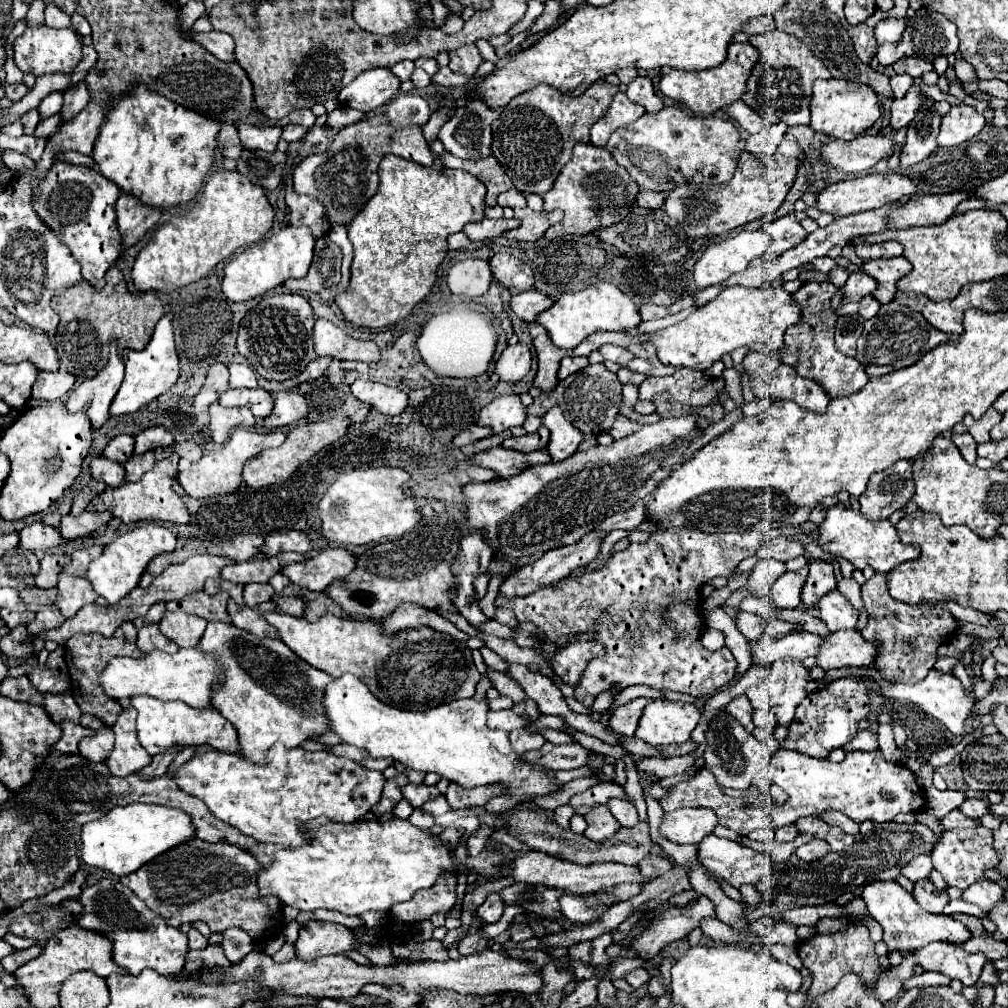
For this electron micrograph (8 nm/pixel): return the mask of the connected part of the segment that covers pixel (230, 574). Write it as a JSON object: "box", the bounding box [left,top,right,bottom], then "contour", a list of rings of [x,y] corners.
{"box":[221,553,305,585],"contour":[[[279,553],[275,557],[225,565],[221,569],[221,579],[227,579],[227,581],[233,581],[233,583],[243,583],[243,585],[247,585],[247,583],[267,583],[267,579],[271,575],[279,573],[281,567],[285,567],[293,561],[305,561],[305,555]]]}

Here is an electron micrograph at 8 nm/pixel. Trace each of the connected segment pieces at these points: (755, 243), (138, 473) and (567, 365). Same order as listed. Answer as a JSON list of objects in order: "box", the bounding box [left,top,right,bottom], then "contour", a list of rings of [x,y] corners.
[{"box":[693,229,771,289],"contour":[[[761,229],[757,231],[739,231],[725,241],[711,245],[701,259],[695,263],[693,277],[699,289],[719,285],[729,279],[733,273],[745,271],[747,263],[755,257],[761,257],[771,245],[771,239]]]},{"box":[125,451,155,481],"contour":[[[145,451],[145,453],[141,453],[141,455],[133,455],[133,457],[125,463],[125,471],[127,471],[125,479],[127,479],[127,481],[137,481],[137,479],[141,479],[143,473],[147,473],[147,471],[153,467],[153,463],[155,463],[153,451]]]},{"box":[559,357,589,379],"contour":[[[565,357],[563,361],[561,361],[561,367],[559,367],[559,379],[565,379],[565,377],[569,377],[571,373],[577,373],[577,371],[581,371],[581,369],[585,369],[589,365],[589,361],[587,361],[587,357]]]}]

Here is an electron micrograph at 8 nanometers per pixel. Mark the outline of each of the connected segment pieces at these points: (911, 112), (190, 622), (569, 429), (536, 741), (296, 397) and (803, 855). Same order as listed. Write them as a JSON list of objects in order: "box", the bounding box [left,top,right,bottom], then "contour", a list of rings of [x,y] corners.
[{"box":[891,87,921,131],"contour":[[[911,87],[909,93],[903,97],[903,99],[897,99],[893,101],[891,105],[891,127],[895,131],[903,129],[909,125],[909,121],[913,121],[915,117],[915,111],[917,107],[921,105],[921,99],[919,99],[919,89],[917,87]]]},{"box":[159,613,207,647],"contour":[[[165,613],[159,629],[161,633],[165,633],[165,637],[173,639],[179,647],[195,647],[197,641],[201,639],[201,633],[205,631],[207,621],[197,617],[197,615],[189,615],[189,613]]]},{"box":[541,407,583,461],"contour":[[[551,407],[541,421],[551,431],[547,451],[553,461],[563,461],[577,451],[577,445],[583,441],[583,433],[565,419],[559,407]]]},{"box":[509,729,545,753],"contour":[[[515,729],[509,733],[509,739],[511,739],[511,747],[515,753],[525,753],[525,751],[533,751],[533,749],[539,749],[545,739],[543,735],[539,733],[529,733],[525,729]]]},{"box":[263,391,309,429],"contour":[[[279,391],[273,397],[275,397],[275,407],[271,415],[263,419],[263,425],[267,429],[279,429],[291,425],[309,413],[307,399],[295,391]]]},{"box":[795,839,829,863],"contour":[[[811,839],[809,843],[797,847],[795,855],[805,861],[805,863],[811,863],[811,861],[819,861],[823,859],[825,855],[829,853],[829,843],[827,841],[821,841],[821,839]]]}]

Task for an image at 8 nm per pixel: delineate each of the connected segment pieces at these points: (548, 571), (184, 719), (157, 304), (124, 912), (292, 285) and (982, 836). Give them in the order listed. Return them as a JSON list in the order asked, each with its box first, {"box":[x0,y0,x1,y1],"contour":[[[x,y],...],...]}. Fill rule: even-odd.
[{"box":[499,533,601,597],"contour":[[[587,533],[585,537],[581,537],[581,541],[573,543],[573,545],[565,545],[565,547],[557,547],[553,551],[547,551],[543,557],[539,557],[537,561],[533,563],[527,563],[519,569],[515,569],[499,587],[499,595],[501,597],[525,597],[529,593],[533,593],[535,589],[541,589],[541,587],[549,587],[553,585],[555,581],[561,581],[565,579],[575,567],[579,565],[587,565],[595,559],[595,555],[599,553],[599,545],[601,541],[597,541],[597,537],[593,537],[593,533]]]},{"box":[131,695,237,755],"contour":[[[149,695],[131,697],[131,707],[137,709],[137,737],[149,755],[157,755],[173,745],[203,745],[209,743],[217,751],[237,753],[237,731],[215,709],[195,709],[183,701],[161,701]]]},{"box":[53,267,165,379],"contour":[[[117,267],[107,271],[103,289],[97,291],[81,279],[71,289],[65,289],[65,293],[53,297],[53,309],[61,317],[55,333],[55,349],[61,361],[59,369],[73,373],[77,379],[91,377],[105,365],[113,339],[121,341],[121,349],[143,349],[149,343],[157,321],[165,315],[163,303],[155,293],[129,293],[125,277]]]},{"box":[77,877,187,975],"contour":[[[103,877],[93,885],[83,887],[77,901],[83,905],[83,911],[77,919],[77,925],[87,931],[95,931],[107,937],[113,945],[113,961],[131,971],[139,973],[141,969],[153,969],[159,975],[177,975],[183,971],[187,947],[187,935],[179,929],[165,923],[165,919],[153,913],[129,887],[121,881]]]},{"box":[283,237,341,293],"contour":[[[321,237],[315,245],[315,257],[309,267],[309,273],[301,279],[287,279],[283,285],[289,291],[313,291],[319,293],[331,285],[337,285],[341,279],[341,249]]]},{"box":[931,809,999,889],"contour":[[[953,809],[943,819],[939,819],[939,825],[943,827],[943,835],[941,835],[941,841],[937,843],[937,847],[931,851],[931,859],[933,859],[933,867],[943,875],[943,879],[949,887],[967,889],[973,883],[987,879],[985,873],[989,869],[999,871],[999,857],[993,851],[993,837],[991,837],[989,829],[975,827],[977,821],[965,817],[959,809]],[[957,827],[973,827],[973,829],[957,829]]]}]

